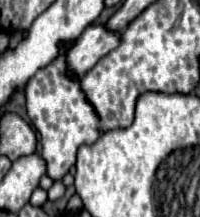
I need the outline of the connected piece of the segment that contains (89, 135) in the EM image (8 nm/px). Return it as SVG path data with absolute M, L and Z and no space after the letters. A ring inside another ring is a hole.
M59 44L59 56L41 68L41 72L37 72L29 84L25 84L27 114L41 134L41 156L45 158L47 174L53 180L61 180L69 172L81 144L93 144L101 134L97 110L93 104L89 104L89 100L85 100L85 92L81 92L81 78L65 72L65 52L69 52L69 46Z

